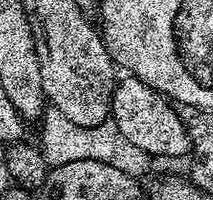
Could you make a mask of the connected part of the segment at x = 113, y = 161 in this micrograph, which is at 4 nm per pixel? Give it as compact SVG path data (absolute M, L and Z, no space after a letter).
M49 105L40 120L42 124L42 144L40 151L49 167L56 169L62 164L72 164L78 160L96 160L109 164L124 175L141 179L152 165L152 159L141 149L134 148L118 131L118 126L111 118L96 126L80 126L67 120L58 108Z

